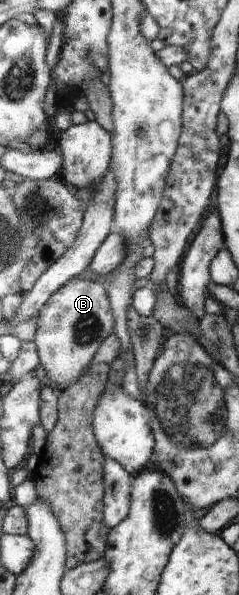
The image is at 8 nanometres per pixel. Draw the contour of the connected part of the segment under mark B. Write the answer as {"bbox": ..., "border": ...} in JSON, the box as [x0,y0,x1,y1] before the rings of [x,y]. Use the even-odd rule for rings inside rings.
{"bbox":[34,279,115,393],"border":[[[101,279],[71,280],[60,287],[40,309],[36,321],[34,342],[40,363],[46,376],[60,387],[57,393],[78,381],[83,369],[93,363],[102,343],[115,327],[109,293],[103,289]]]}

